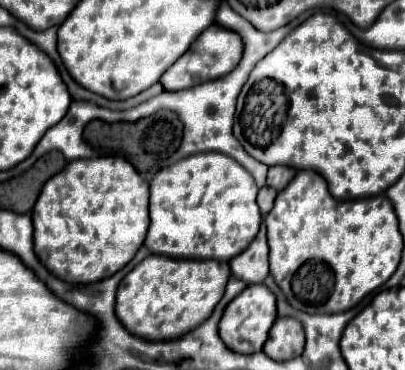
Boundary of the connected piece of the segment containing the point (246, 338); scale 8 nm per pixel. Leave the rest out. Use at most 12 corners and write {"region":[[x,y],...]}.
{"region":[[248,286],[224,310],[220,338],[238,354],[260,352],[276,298]]}

